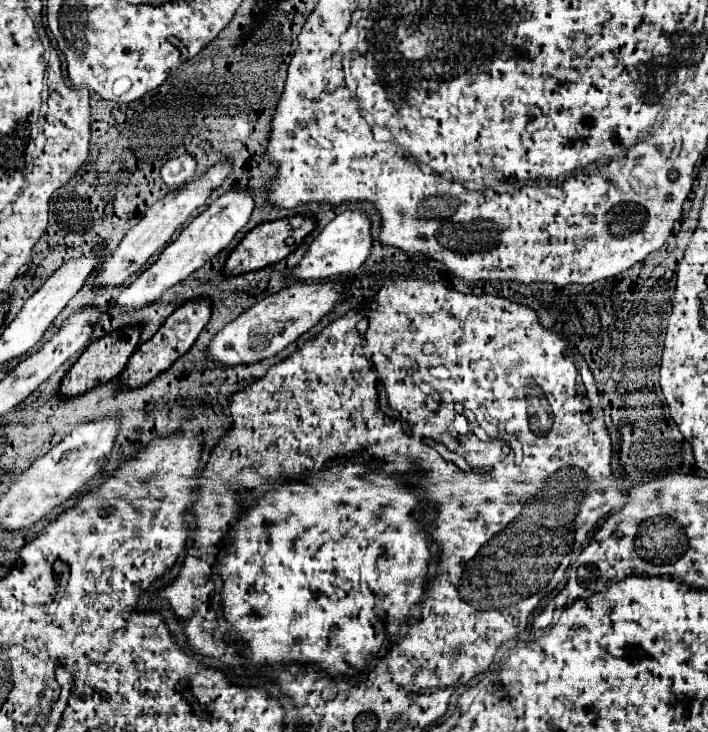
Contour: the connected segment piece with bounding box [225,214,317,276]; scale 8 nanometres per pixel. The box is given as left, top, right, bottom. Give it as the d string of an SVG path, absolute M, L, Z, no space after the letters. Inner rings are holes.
M289 216L283 220L275 220L275 222L263 222L259 226L255 226L241 242L239 246L229 254L227 264L225 264L225 276L237 276L237 274L245 274L245 272L253 272L259 268L265 268L269 264L275 264L283 258L287 258L291 252L295 252L301 242L305 240L305 236L309 236L317 226L317 218L313 216ZM287 238L291 238L291 244L287 244Z

